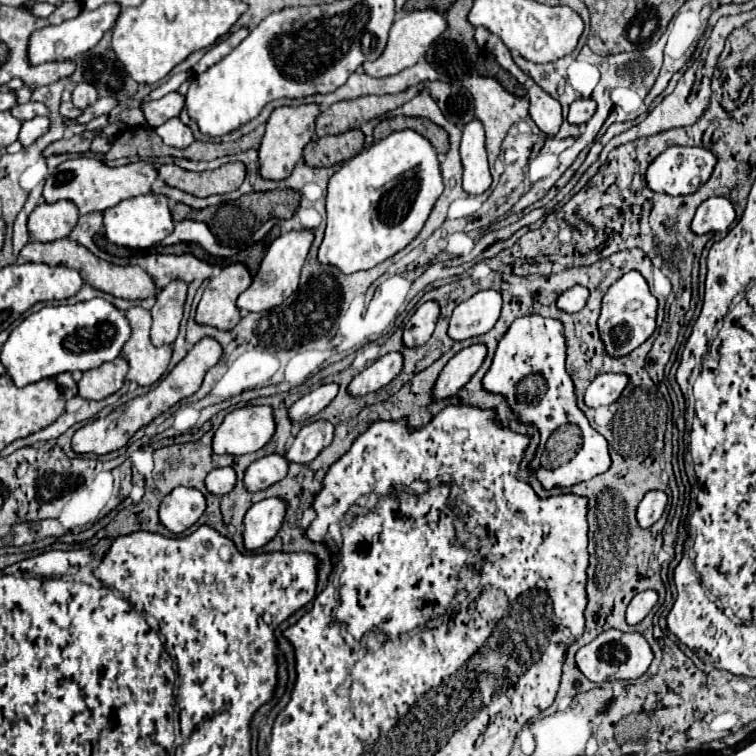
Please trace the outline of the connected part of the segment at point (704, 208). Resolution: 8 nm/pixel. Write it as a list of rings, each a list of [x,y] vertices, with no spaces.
[[[711,197],[705,203],[701,203],[701,207],[697,209],[691,229],[697,235],[727,231],[733,221],[735,221],[735,211],[731,201],[725,197]]]

